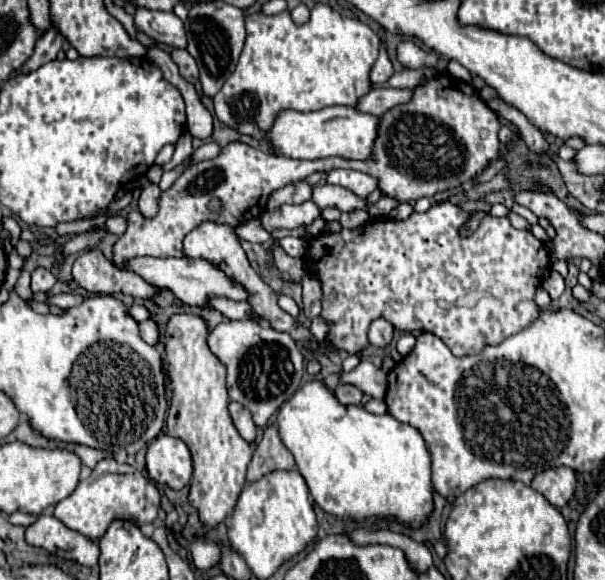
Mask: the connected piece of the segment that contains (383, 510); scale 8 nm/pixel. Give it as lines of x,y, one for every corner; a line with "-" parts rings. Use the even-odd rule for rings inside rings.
311,379
281,405
277,413
277,427
285,447
295,457
297,469
305,477
313,501
323,511
337,517
355,519
379,519
391,515
403,523
409,523
411,527
425,523
433,509
431,457
421,433
411,425
399,423
389,413
375,415
361,405
341,405
335,393
323,381

